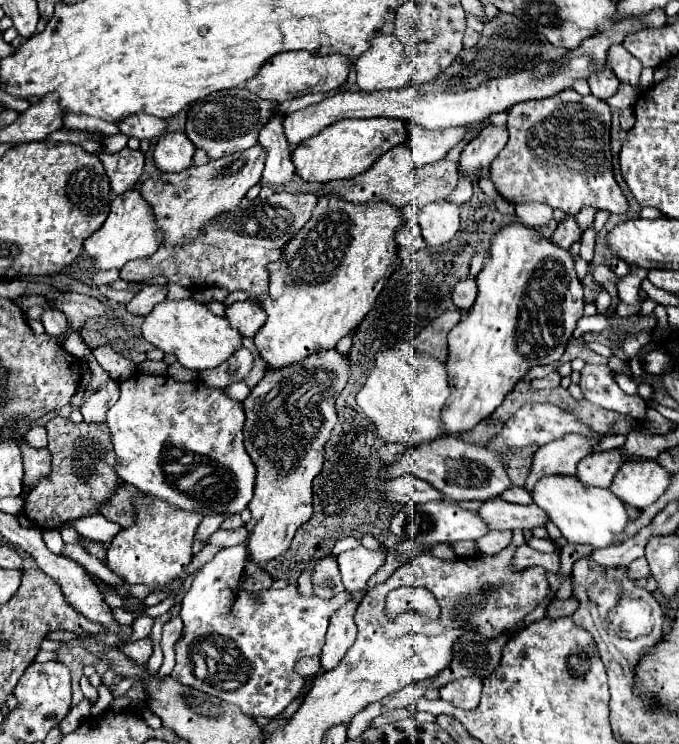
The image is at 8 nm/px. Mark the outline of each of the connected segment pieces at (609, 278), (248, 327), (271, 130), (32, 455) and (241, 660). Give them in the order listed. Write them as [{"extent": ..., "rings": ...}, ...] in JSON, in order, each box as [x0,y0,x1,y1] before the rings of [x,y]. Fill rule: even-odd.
[{"extent":[593,266,619,286],"rings":[[[597,266],[595,272],[593,272],[593,276],[595,276],[595,280],[597,280],[601,286],[605,286],[607,282],[613,282],[613,284],[617,286],[617,282],[619,282],[619,276],[617,276],[611,268],[605,268],[605,266]]]},{"extent":[227,300,267,338],"rings":[[[249,300],[245,302],[235,302],[227,308],[227,318],[231,322],[231,326],[235,330],[241,332],[241,336],[247,336],[247,338],[253,338],[259,328],[265,324],[267,320],[267,314],[261,306],[253,306]]]},{"extent":[259,114,295,186],"rings":[[[275,114],[269,124],[259,132],[259,144],[267,152],[265,170],[263,170],[263,182],[273,186],[283,186],[295,176],[295,166],[291,162],[291,150],[289,142],[283,140],[281,130],[281,116]]]},{"extent":[13,436,51,500],"rings":[[[13,436],[13,440],[19,442],[19,450],[23,452],[25,476],[23,476],[23,494],[21,494],[21,498],[25,500],[27,494],[31,492],[31,488],[35,488],[35,484],[51,472],[51,452],[47,448],[29,446],[23,436]]]},{"extent":[171,546,349,718],"rings":[[[231,546],[225,550],[219,550],[213,560],[203,564],[203,568],[197,572],[191,588],[187,590],[183,602],[181,602],[181,620],[185,624],[183,636],[175,644],[177,662],[171,672],[171,678],[177,682],[191,686],[195,690],[201,690],[205,694],[217,696],[225,702],[231,702],[251,718],[265,716],[273,718],[279,716],[293,698],[299,696],[301,688],[305,686],[305,678],[293,670],[295,662],[303,656],[319,656],[323,644],[325,644],[325,632],[329,626],[329,618],[349,600],[349,592],[341,592],[333,596],[331,600],[323,600],[319,596],[303,596],[297,586],[287,586],[285,590],[261,590],[261,592],[249,592],[241,588],[241,572],[245,568],[247,558],[247,546]],[[237,680],[239,684],[245,684],[245,694],[233,694],[223,690],[225,682]]]}]

